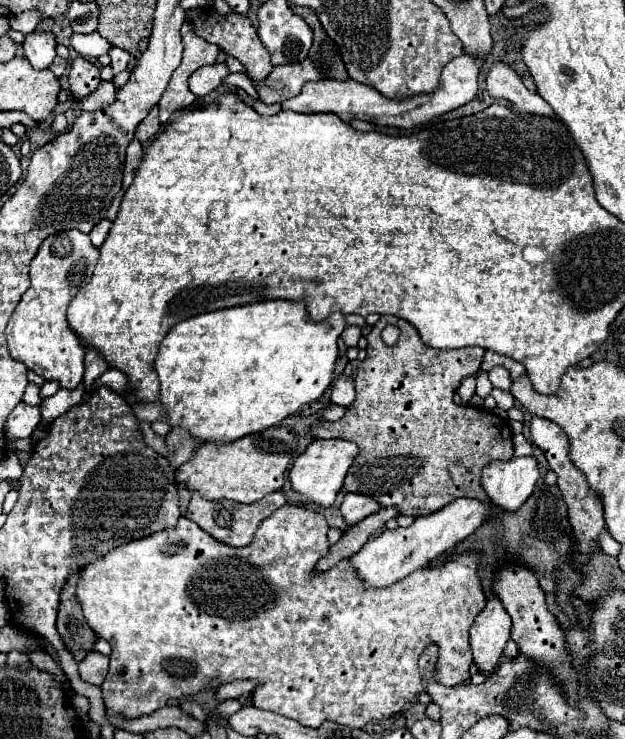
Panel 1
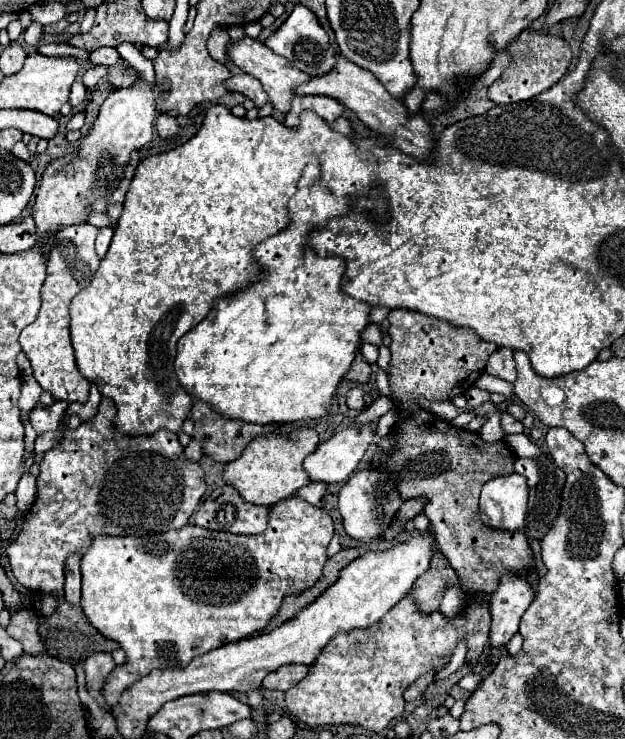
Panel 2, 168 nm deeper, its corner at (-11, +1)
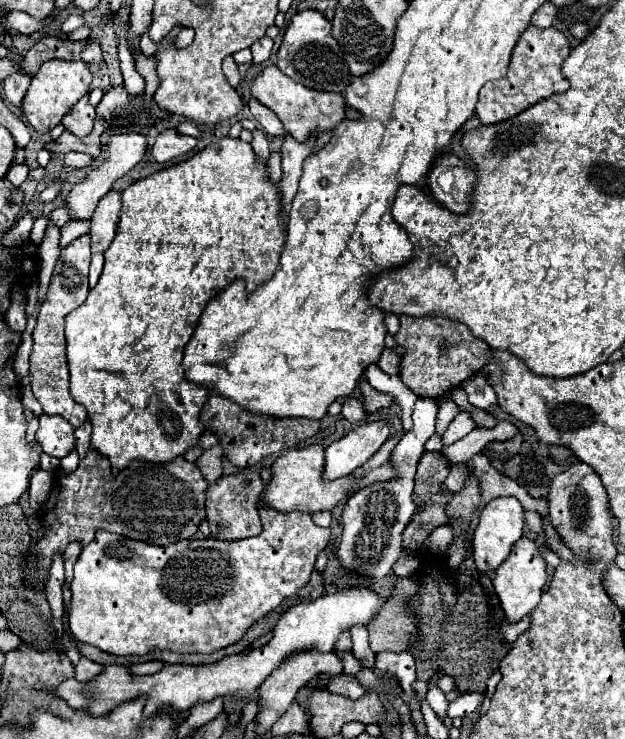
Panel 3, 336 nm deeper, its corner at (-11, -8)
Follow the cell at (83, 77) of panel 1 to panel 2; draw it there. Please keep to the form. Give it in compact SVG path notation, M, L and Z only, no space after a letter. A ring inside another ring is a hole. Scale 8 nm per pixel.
M76 80L74 84L72 84L72 92L70 92L70 104L72 104L72 108L76 108L78 104L82 104L86 100L86 86L82 84L82 80Z

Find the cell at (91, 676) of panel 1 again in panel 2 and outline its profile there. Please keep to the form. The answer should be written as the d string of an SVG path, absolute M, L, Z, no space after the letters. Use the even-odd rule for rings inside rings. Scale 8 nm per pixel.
M92 652L88 654L88 658L84 660L84 670L86 670L86 682L90 684L90 694L106 708L110 710L110 706L104 702L104 698L98 694L100 690L100 684L104 682L104 678L108 676L108 672L112 672L114 668L114 660L112 660L112 654L108 652Z

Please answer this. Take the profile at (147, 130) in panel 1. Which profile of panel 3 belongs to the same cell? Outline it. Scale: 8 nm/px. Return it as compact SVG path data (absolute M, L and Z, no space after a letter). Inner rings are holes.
M166 129L156 137L156 143L152 147L152 157L156 161L170 161L178 155L188 153L190 149L194 149L194 145L196 145L194 137L180 135L176 129Z

